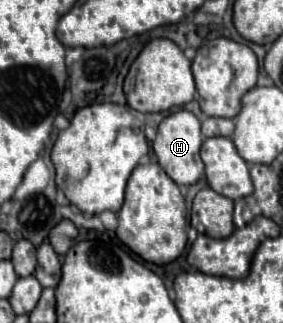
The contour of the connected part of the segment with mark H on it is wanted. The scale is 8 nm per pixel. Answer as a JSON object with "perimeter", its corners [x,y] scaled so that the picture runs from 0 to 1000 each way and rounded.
{"perimeter":[[[622,344],[601,350],[565,387],[558,418],[544,437],[544,474],[572,511],[572,523],[594,536],[601,554],[629,573],[678,573],[721,542],[721,505],[707,492],[707,449],[714,449],[714,412],[707,412],[707,375],[671,344]]]}

